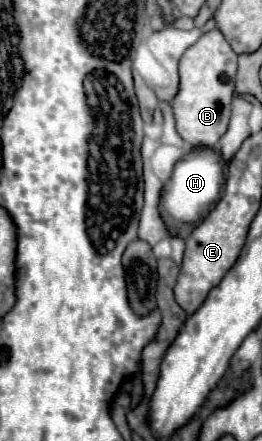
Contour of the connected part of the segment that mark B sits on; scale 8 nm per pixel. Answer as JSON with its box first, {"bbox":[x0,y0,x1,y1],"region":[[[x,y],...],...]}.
{"bbox":[172,28,238,146],"region":[[[214,28],[204,32],[180,60],[180,90],[172,102],[180,136],[190,146],[214,146],[228,128],[230,102],[234,96],[234,80],[238,54],[232,50],[224,34]]]}

